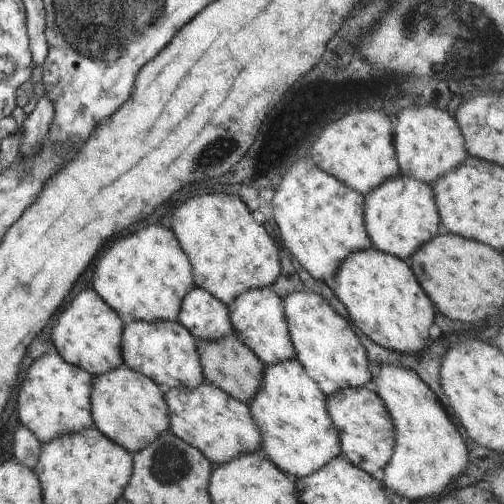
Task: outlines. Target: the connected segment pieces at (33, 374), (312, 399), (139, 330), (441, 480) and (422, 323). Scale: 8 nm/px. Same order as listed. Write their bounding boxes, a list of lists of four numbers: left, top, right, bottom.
[[18,351,94,444],[248,359,341,478],[120,315,205,389],[371,362,468,502],[334,246,436,354]]

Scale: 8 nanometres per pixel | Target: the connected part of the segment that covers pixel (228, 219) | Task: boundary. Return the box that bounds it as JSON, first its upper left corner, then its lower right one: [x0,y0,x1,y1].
[170,194,281,307]

